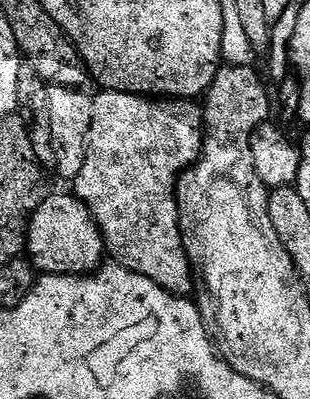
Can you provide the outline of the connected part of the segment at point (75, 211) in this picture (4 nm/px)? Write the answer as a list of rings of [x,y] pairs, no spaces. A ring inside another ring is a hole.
[[[48,193],[47,199],[37,208],[37,212],[31,217],[27,225],[26,257],[40,275],[45,274],[93,274],[100,269],[105,262],[105,247],[103,233],[99,231],[99,225],[89,212],[89,208],[74,193],[55,194]]]

